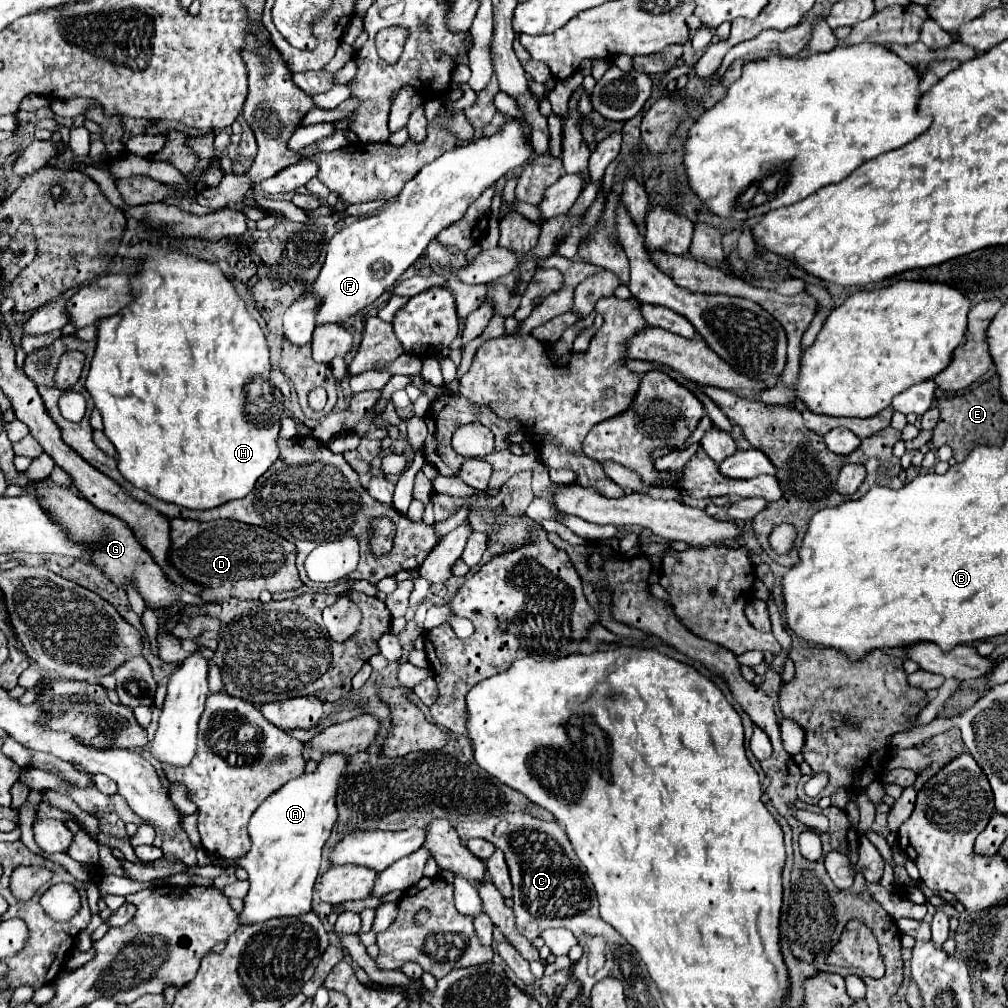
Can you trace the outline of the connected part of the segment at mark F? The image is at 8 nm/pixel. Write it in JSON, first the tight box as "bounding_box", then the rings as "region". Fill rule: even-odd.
{"bounding_box":[303,119,533,327],"region":[[[509,119],[499,127],[497,135],[483,137],[473,145],[455,147],[425,165],[403,187],[399,197],[391,199],[377,215],[363,217],[335,233],[317,279],[303,291],[303,295],[313,295],[319,301],[315,327],[325,323],[345,325],[353,315],[377,301],[425,253],[429,241],[443,227],[459,221],[479,193],[491,187],[501,175],[521,167],[531,153],[533,149],[523,137],[523,123]]]}

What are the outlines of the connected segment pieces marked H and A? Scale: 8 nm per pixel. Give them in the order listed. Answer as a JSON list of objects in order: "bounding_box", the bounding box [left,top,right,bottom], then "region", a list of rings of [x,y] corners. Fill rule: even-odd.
[{"bounding_box":[85,249,280,511],"region":[[[169,249],[151,251],[147,261],[139,265],[135,277],[131,277],[131,285],[133,285],[135,295],[137,295],[135,301],[131,305],[127,305],[125,309],[121,309],[115,317],[107,317],[107,319],[99,321],[97,349],[95,349],[95,357],[91,361],[91,371],[89,371],[87,383],[85,383],[87,391],[91,393],[91,397],[95,401],[95,407],[101,411],[103,433],[115,445],[117,469],[135,487],[147,491],[149,495],[165,501],[165,503],[175,503],[175,505],[181,505],[185,509],[205,511],[205,509],[219,507],[219,505],[231,501],[231,499],[241,499],[241,497],[249,495],[251,489],[255,487],[257,479],[279,459],[277,439],[279,439],[280,421],[275,421],[273,415],[265,415],[265,411],[263,411],[263,387],[259,385],[259,381],[253,381],[253,387],[251,387],[249,399],[251,399],[253,409],[249,411],[249,421],[247,421],[247,417],[243,417],[243,389],[245,389],[247,381],[251,381],[251,377],[255,377],[255,375],[267,377],[267,373],[271,371],[269,349],[267,349],[267,341],[265,341],[265,335],[263,335],[261,327],[247,313],[243,299],[237,295],[233,283],[223,275],[223,271],[217,269],[217,265],[195,259],[191,255],[181,255],[179,251],[169,251]]]},{"bounding_box":[239,753,347,925],"region":[[[325,753],[317,765],[315,773],[305,773],[293,781],[287,781],[279,791],[261,803],[249,821],[249,835],[253,841],[251,851],[241,859],[241,867],[249,873],[249,891],[243,899],[243,911],[239,913],[239,925],[255,925],[275,917],[297,917],[311,911],[311,891],[321,865],[321,849],[331,833],[331,827],[337,819],[335,793],[339,779],[347,767],[347,755]]]}]

